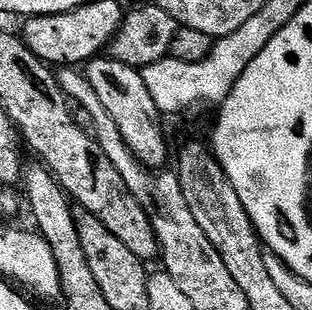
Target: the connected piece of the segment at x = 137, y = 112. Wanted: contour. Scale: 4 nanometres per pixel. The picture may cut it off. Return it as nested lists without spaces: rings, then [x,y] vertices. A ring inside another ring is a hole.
[[[104,55],[88,61],[84,69],[90,85],[94,86],[98,94],[98,101],[106,109],[110,117],[118,124],[122,132],[122,139],[127,147],[140,161],[153,169],[163,168],[168,157],[168,143],[164,133],[163,112],[154,104],[154,97],[141,77],[139,68],[130,67],[116,59]]]

